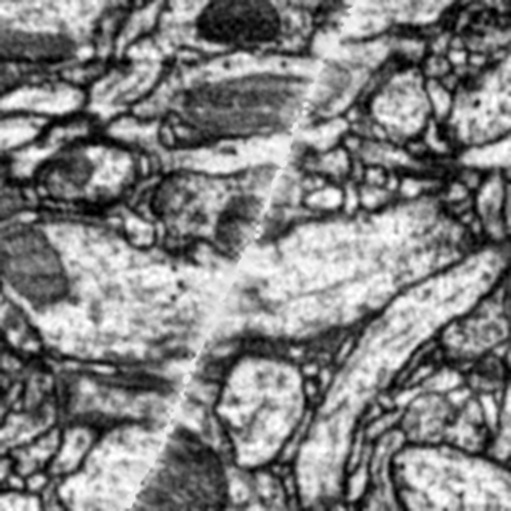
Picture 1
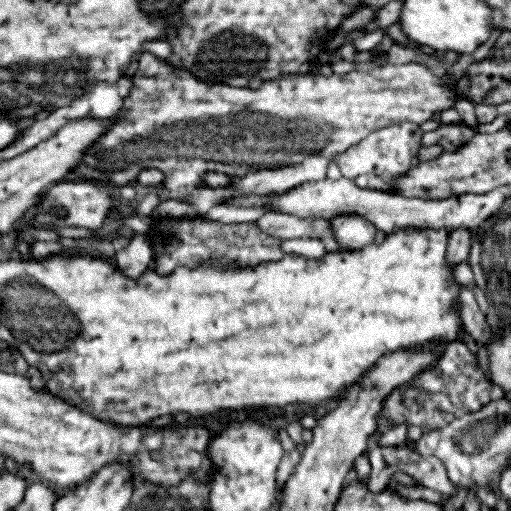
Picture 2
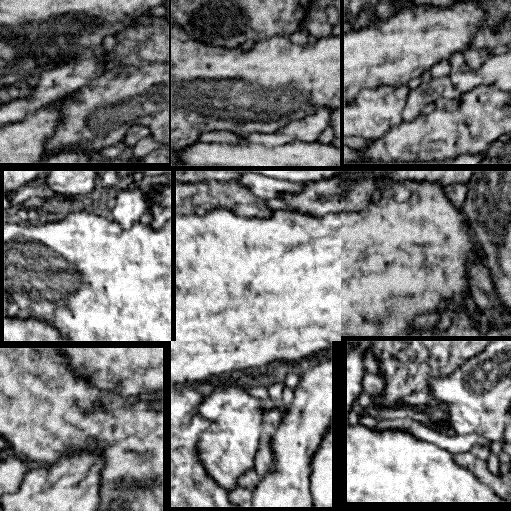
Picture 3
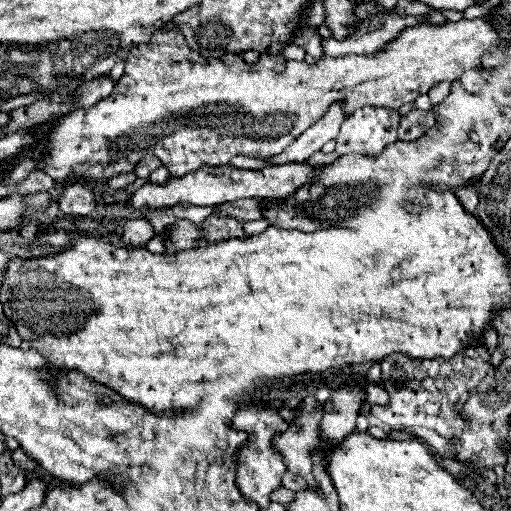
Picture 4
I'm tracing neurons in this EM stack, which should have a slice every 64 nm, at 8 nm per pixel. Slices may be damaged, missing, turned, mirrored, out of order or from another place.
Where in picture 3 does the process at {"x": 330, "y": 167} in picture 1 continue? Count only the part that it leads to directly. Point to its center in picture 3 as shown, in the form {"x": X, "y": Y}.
{"x": 263, "y": 187}

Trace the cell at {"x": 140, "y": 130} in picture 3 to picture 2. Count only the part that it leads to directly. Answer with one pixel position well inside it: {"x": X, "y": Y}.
{"x": 151, "y": 177}

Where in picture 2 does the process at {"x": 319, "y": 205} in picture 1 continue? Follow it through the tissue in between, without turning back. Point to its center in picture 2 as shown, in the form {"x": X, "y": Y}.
{"x": 309, "y": 248}

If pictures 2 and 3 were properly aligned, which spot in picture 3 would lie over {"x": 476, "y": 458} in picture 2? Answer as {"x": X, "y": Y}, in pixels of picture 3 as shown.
{"x": 478, "y": 399}

